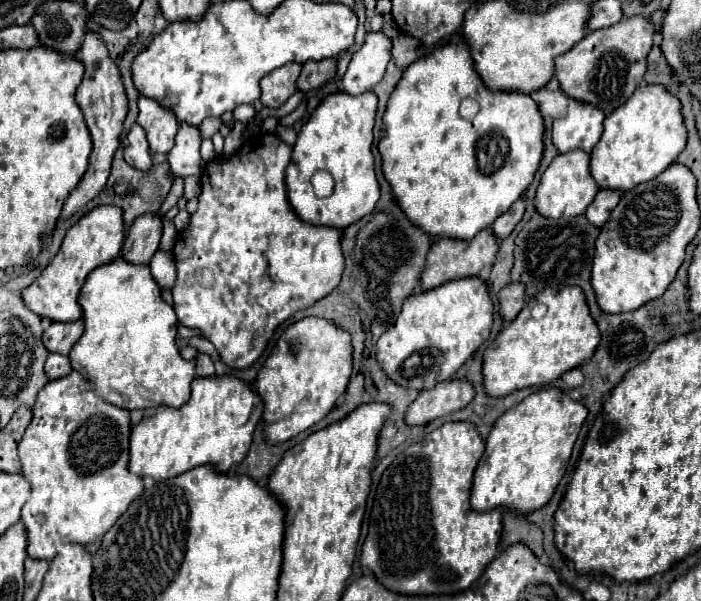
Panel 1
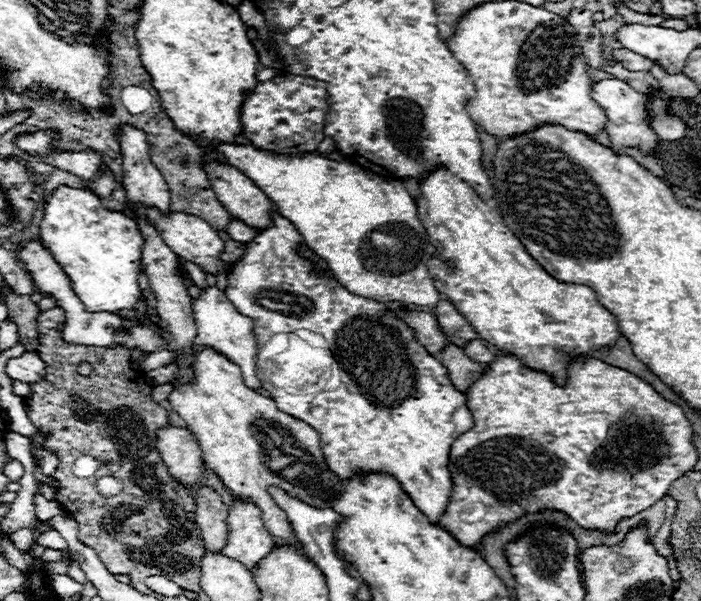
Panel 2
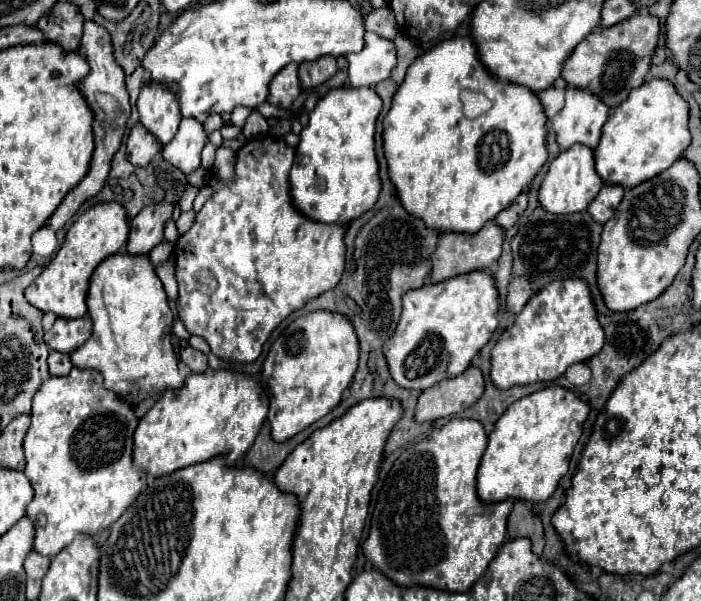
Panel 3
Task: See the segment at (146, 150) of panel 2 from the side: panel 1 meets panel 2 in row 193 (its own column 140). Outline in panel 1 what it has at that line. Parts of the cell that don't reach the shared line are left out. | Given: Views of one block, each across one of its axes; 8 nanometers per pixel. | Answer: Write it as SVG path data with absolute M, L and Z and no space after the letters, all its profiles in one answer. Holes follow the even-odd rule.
M134 124L128 132L128 146L124 148L124 160L138 170L148 170L152 166L148 140L146 140L144 130L138 124Z

